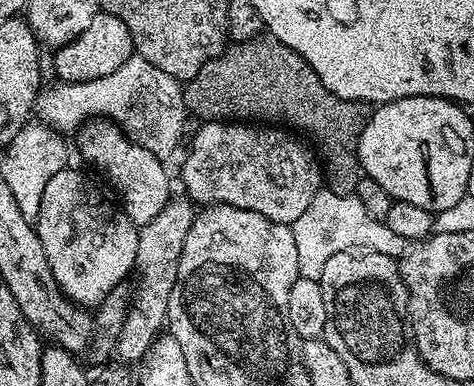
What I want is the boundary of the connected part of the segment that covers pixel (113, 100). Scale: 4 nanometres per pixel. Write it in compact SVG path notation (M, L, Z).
M133 56L128 63L123 63L112 75L104 75L100 79L88 79L88 83L65 83L55 84L55 89L47 88L39 96L36 102L37 112L42 112L41 120L45 124L55 128L63 135L77 134L79 130L91 119L105 119L114 122L134 143L147 148L155 156L166 159L170 152L178 145L182 132L186 129L186 104L182 98L183 86L172 75L160 71L160 67L152 67L148 59Z

